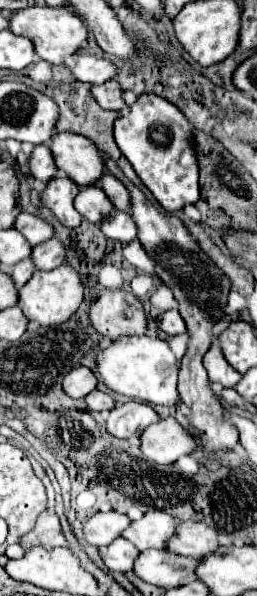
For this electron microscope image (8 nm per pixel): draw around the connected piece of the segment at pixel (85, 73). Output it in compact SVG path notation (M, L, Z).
M74 55L72 73L78 81L86 81L92 85L106 83L118 75L118 67L104 57L94 55Z

